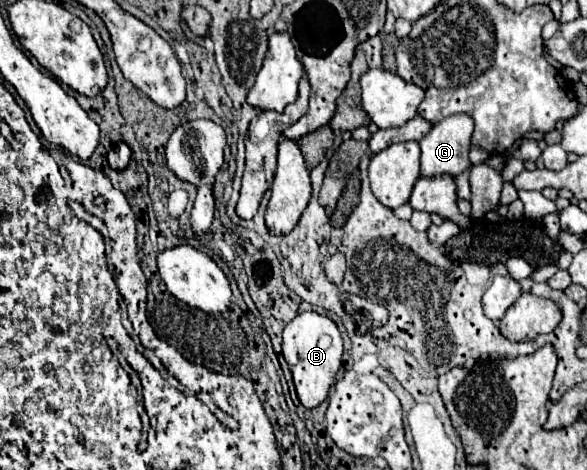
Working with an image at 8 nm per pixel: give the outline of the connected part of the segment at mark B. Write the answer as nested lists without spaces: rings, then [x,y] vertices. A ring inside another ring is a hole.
[[[314,311],[310,313],[298,313],[286,327],[284,327],[284,339],[282,339],[282,355],[290,367],[296,393],[300,403],[306,409],[318,407],[326,395],[328,389],[334,383],[336,371],[340,369],[342,359],[342,337],[336,327],[336,323],[330,317],[318,315]]]

